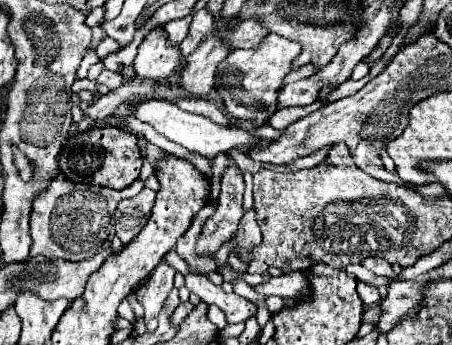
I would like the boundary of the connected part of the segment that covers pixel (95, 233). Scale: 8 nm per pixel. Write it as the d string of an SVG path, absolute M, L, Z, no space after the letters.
M59 174L51 186L33 202L31 212L31 256L43 254L47 258L67 258L69 262L91 258L91 254L99 254L99 250L107 250L111 240L115 238L113 230L113 212L117 202L123 198L131 198L139 194L143 188L143 180L135 180L125 190L99 188L91 184L73 184L63 174Z

